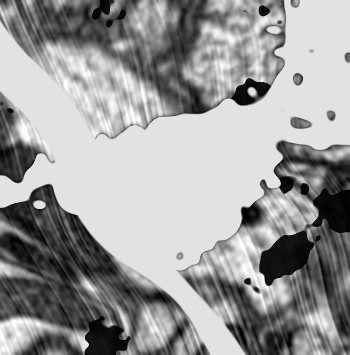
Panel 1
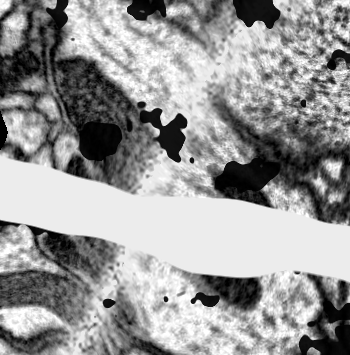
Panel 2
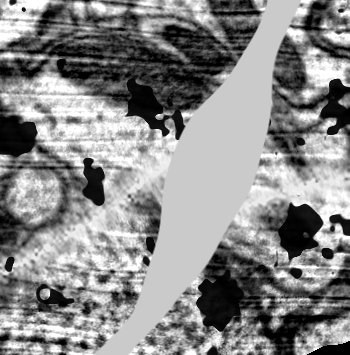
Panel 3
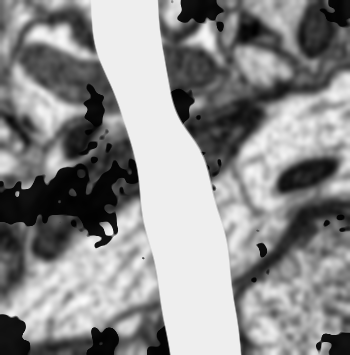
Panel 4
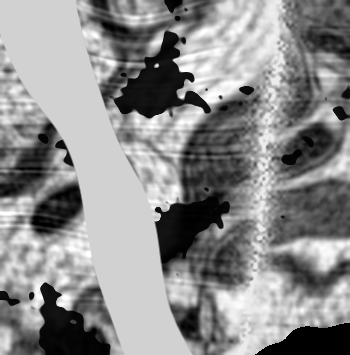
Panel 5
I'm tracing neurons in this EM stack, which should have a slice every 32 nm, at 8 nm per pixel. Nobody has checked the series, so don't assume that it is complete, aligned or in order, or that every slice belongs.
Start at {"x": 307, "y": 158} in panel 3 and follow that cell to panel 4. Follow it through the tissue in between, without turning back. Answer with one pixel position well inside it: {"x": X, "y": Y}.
{"x": 262, "y": 65}

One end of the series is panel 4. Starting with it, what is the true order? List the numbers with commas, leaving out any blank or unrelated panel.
4, 5, 2, 1, 3

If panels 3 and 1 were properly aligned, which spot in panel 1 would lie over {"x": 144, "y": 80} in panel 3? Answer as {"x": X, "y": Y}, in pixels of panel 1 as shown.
{"x": 54, "y": 218}

